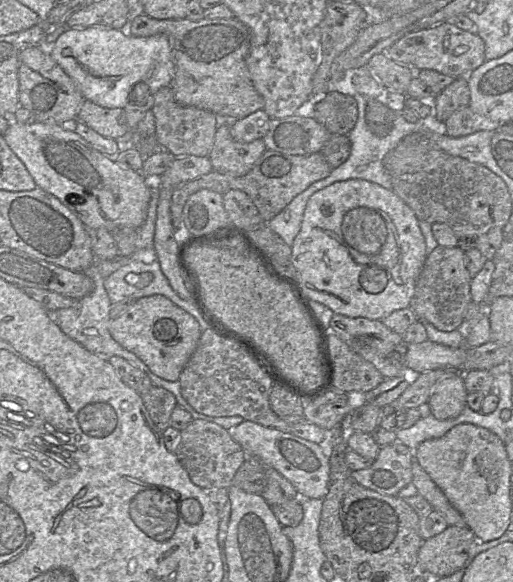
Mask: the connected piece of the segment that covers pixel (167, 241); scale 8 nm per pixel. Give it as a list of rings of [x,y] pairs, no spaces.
[[[157,188],[158,205],[153,250],[161,271],[171,288],[182,299],[191,301],[191,294],[182,267],[181,251],[174,238],[174,227],[170,212],[171,190]]]

